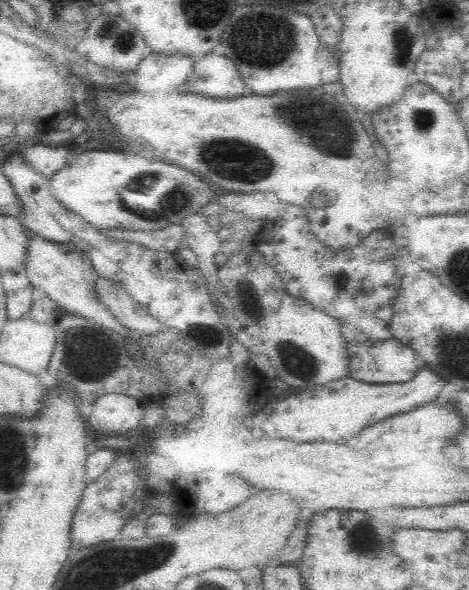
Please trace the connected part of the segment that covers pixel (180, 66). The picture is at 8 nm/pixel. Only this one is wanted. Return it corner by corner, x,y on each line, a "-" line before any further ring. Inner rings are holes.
151,54
141,60
129,89
149,92
161,88
178,88
193,74
194,61
187,56
159,56

